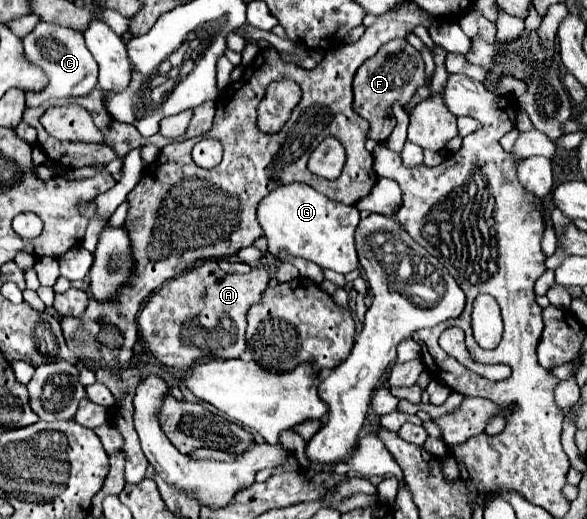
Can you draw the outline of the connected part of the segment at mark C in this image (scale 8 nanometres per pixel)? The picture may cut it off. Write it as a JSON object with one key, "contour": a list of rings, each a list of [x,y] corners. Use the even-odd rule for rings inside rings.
{"contour":[[[38,22],[36,28],[22,38],[24,56],[30,64],[42,68],[48,78],[48,84],[42,92],[26,92],[26,107],[39,107],[50,98],[72,98],[72,96],[86,96],[98,84],[98,64],[90,50],[84,44],[84,34],[74,32],[72,28],[64,28],[58,24]]]}

